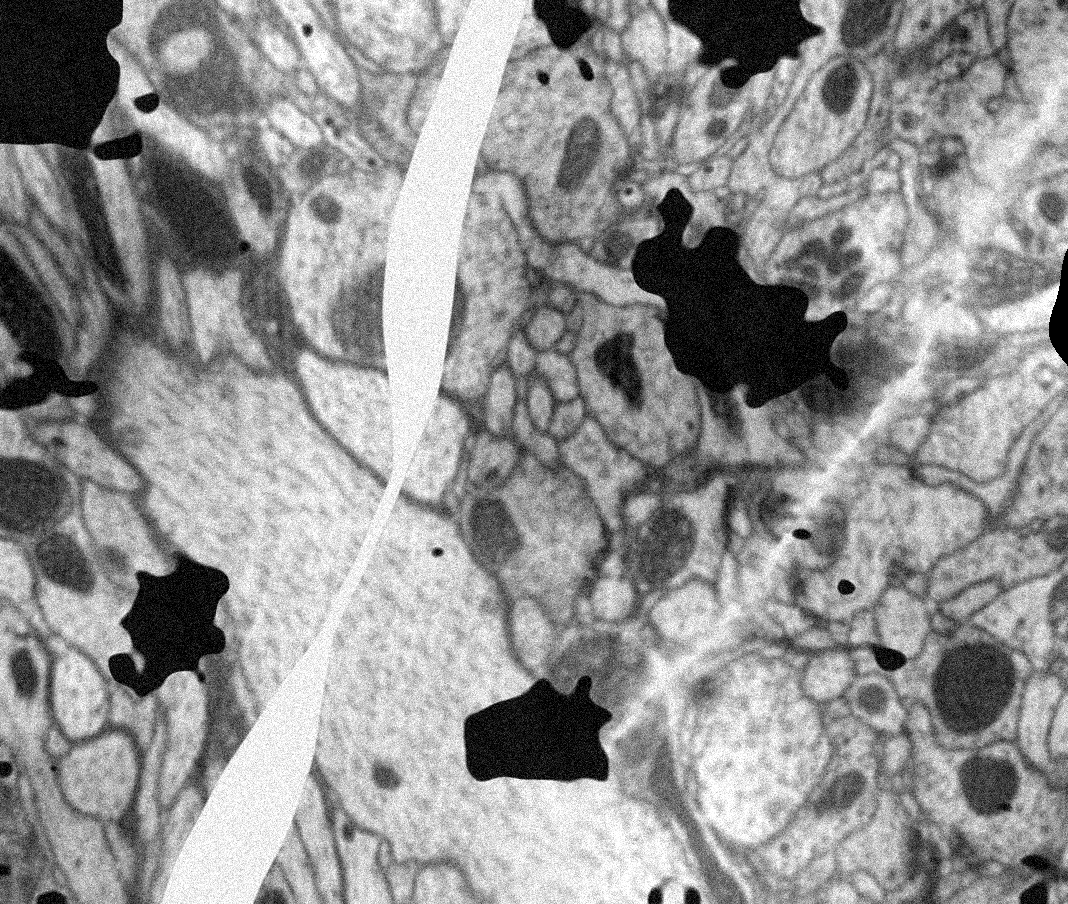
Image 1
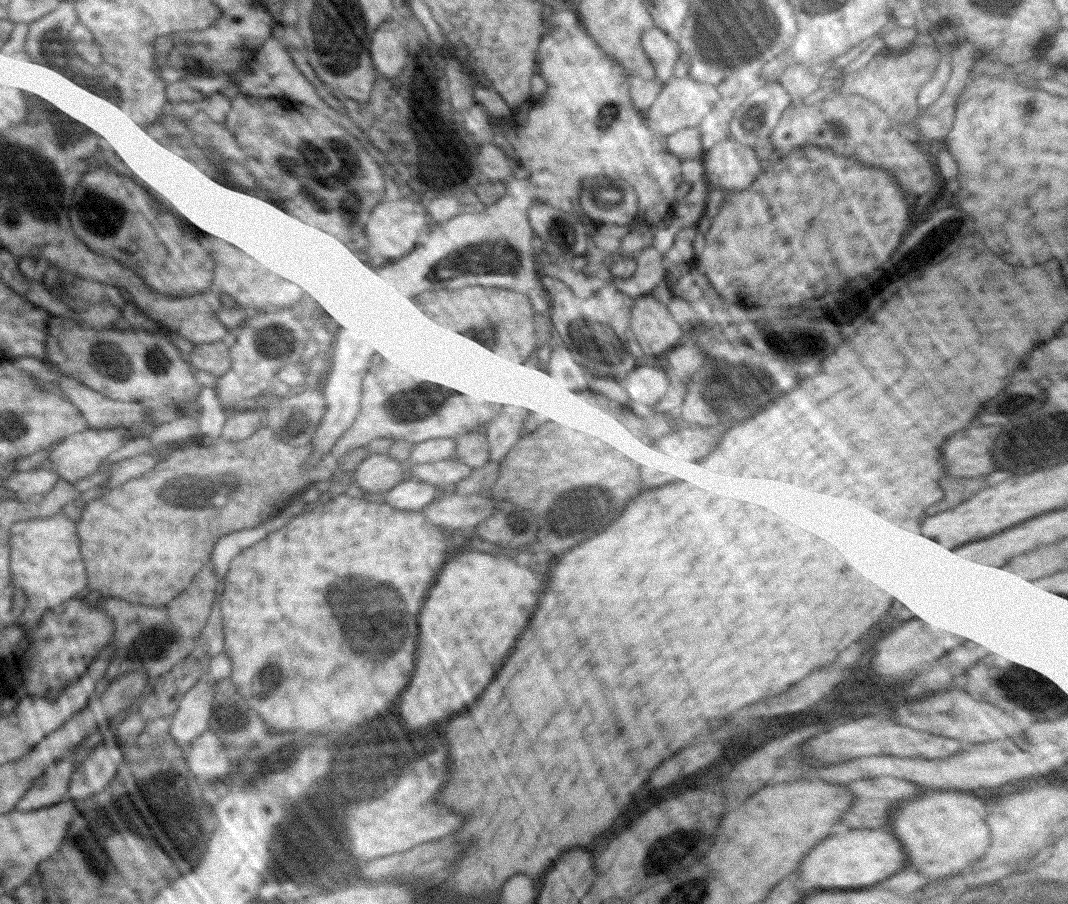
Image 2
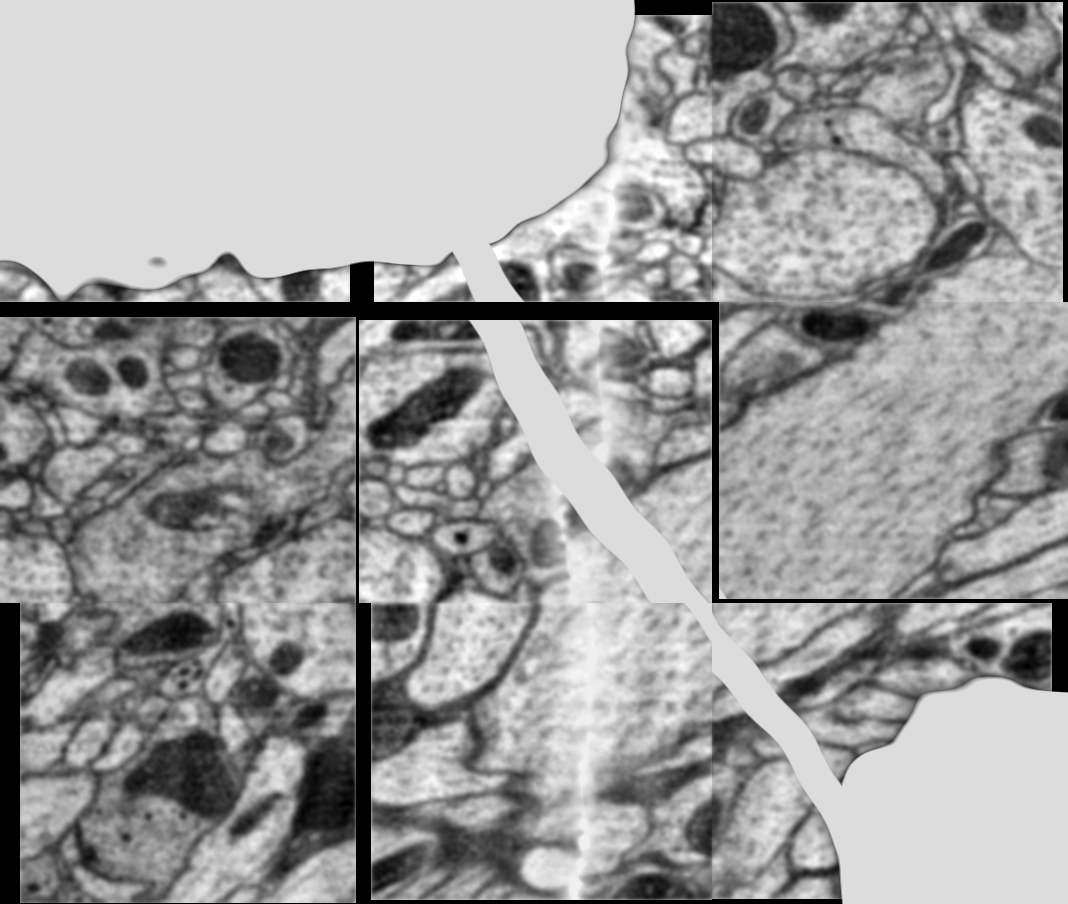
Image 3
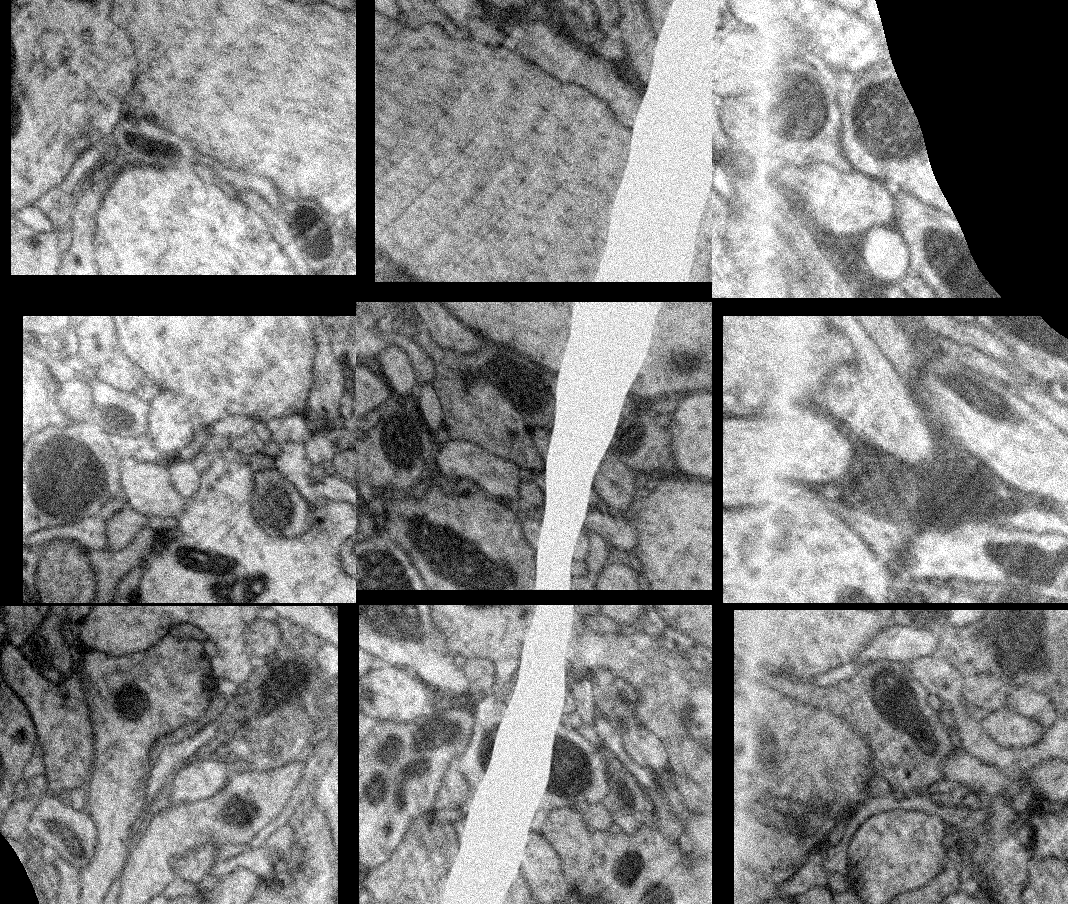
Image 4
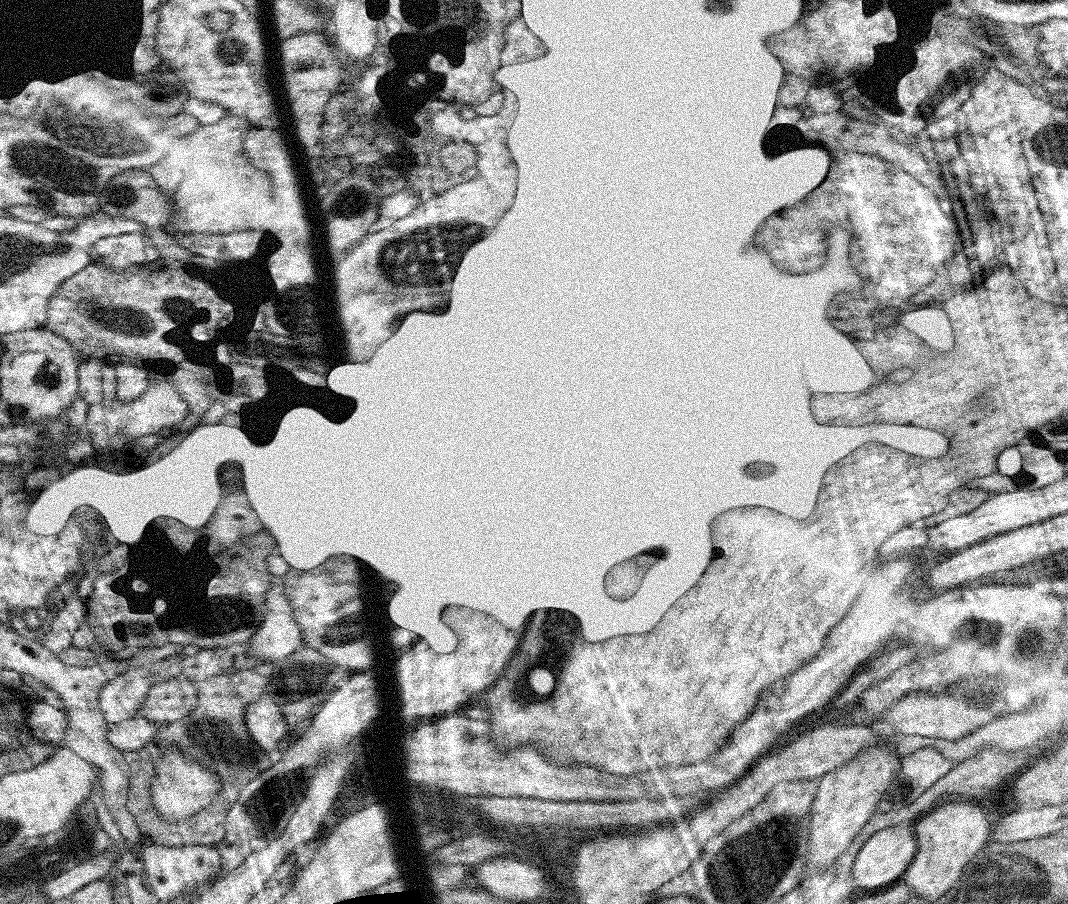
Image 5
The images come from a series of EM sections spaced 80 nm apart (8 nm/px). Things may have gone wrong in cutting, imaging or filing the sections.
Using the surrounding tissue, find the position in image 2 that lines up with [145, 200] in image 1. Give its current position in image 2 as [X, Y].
[293, 898]

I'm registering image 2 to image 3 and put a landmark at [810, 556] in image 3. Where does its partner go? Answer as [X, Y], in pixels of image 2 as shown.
[785, 591]

